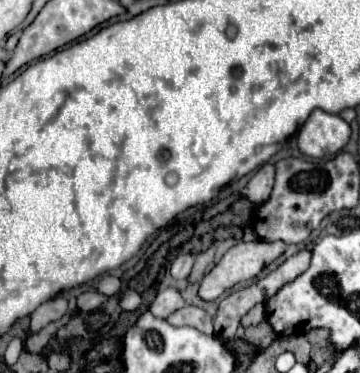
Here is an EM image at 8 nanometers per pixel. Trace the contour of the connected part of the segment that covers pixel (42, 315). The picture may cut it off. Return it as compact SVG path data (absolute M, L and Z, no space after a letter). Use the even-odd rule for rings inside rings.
M56 296L44 304L40 304L32 318L30 318L30 334L40 332L44 326L48 326L50 322L62 318L68 312L68 300L64 296Z

